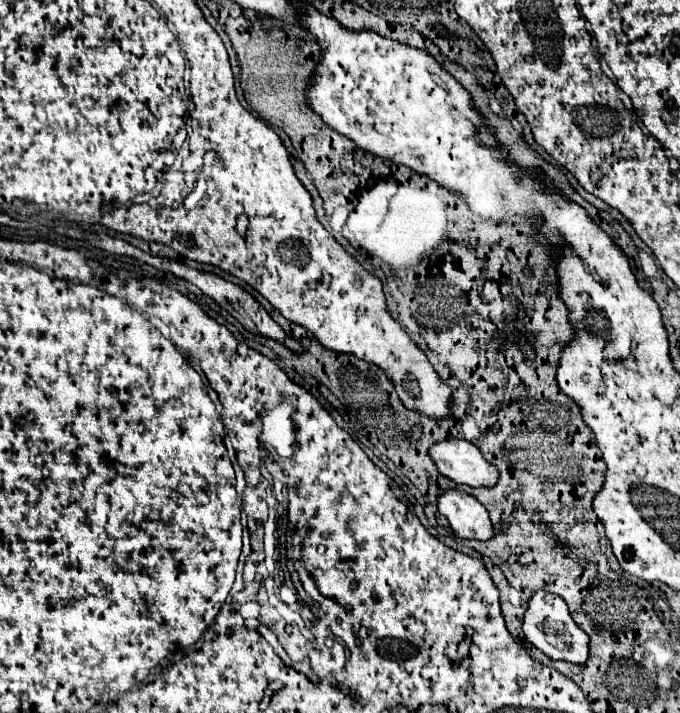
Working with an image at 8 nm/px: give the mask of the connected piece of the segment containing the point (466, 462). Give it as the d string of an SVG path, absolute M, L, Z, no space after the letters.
M444 439L440 443L434 443L428 449L430 459L434 461L434 465L438 467L438 473L452 479L454 483L462 483L462 485L472 485L472 487L480 487L480 485L494 485L498 479L496 469L482 457L480 449L474 447L470 441L464 439Z

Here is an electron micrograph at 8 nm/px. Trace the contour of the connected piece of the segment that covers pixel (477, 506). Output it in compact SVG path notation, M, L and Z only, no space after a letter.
M446 489L438 495L438 513L448 519L456 537L486 541L494 535L486 507L462 489Z

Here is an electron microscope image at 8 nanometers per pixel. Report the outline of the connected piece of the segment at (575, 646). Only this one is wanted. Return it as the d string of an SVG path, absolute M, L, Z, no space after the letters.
M536 591L532 599L528 599L528 609L524 613L522 629L526 641L530 641L550 659L560 659L570 663L584 663L588 659L588 635L572 621L566 601L560 599L558 595L552 595L548 591Z

